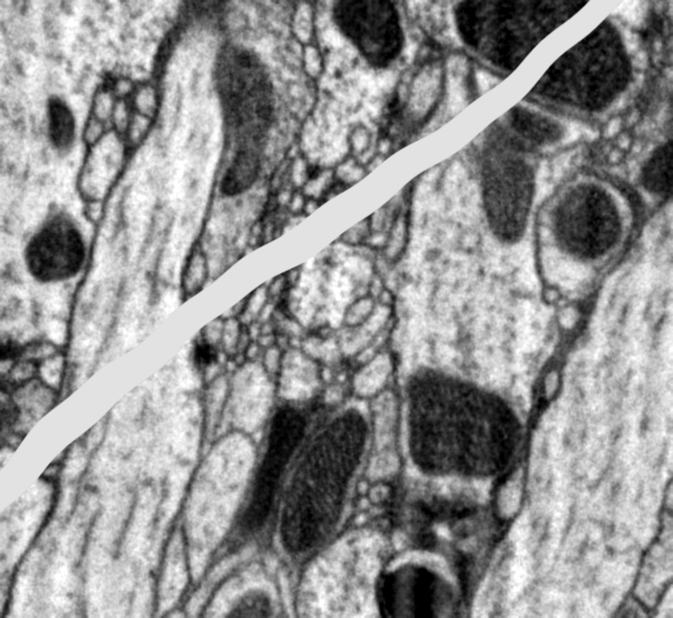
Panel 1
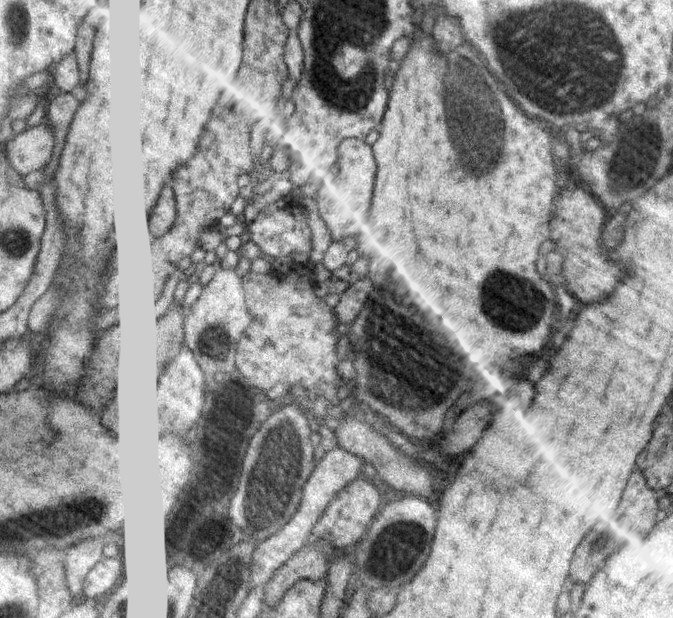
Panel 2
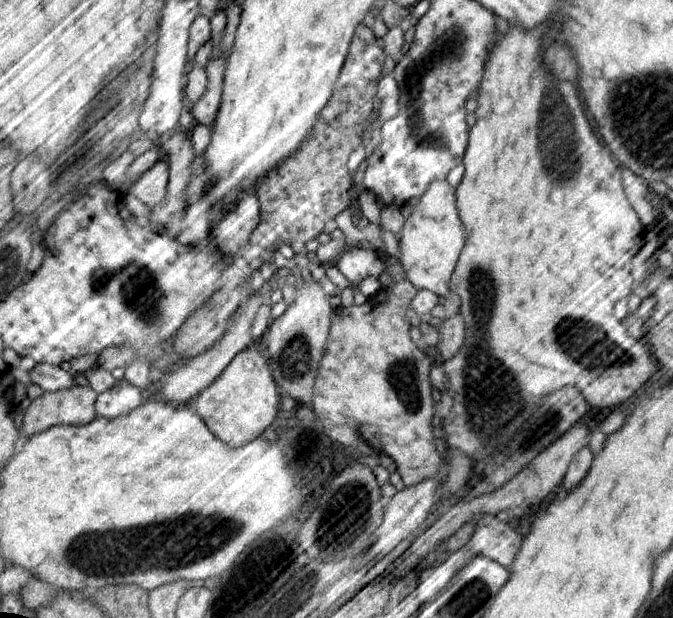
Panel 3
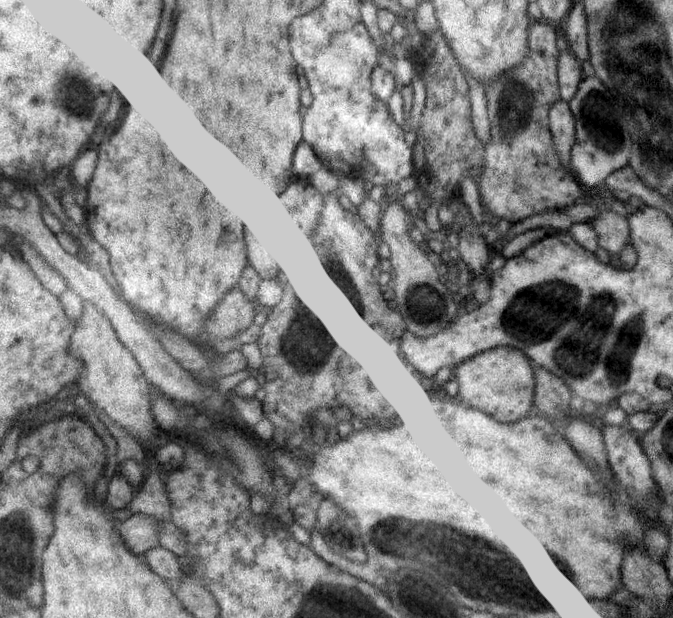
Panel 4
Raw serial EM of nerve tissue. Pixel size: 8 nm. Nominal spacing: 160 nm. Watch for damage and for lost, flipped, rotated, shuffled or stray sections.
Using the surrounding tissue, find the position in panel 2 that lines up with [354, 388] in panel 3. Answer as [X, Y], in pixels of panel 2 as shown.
[270, 348]

